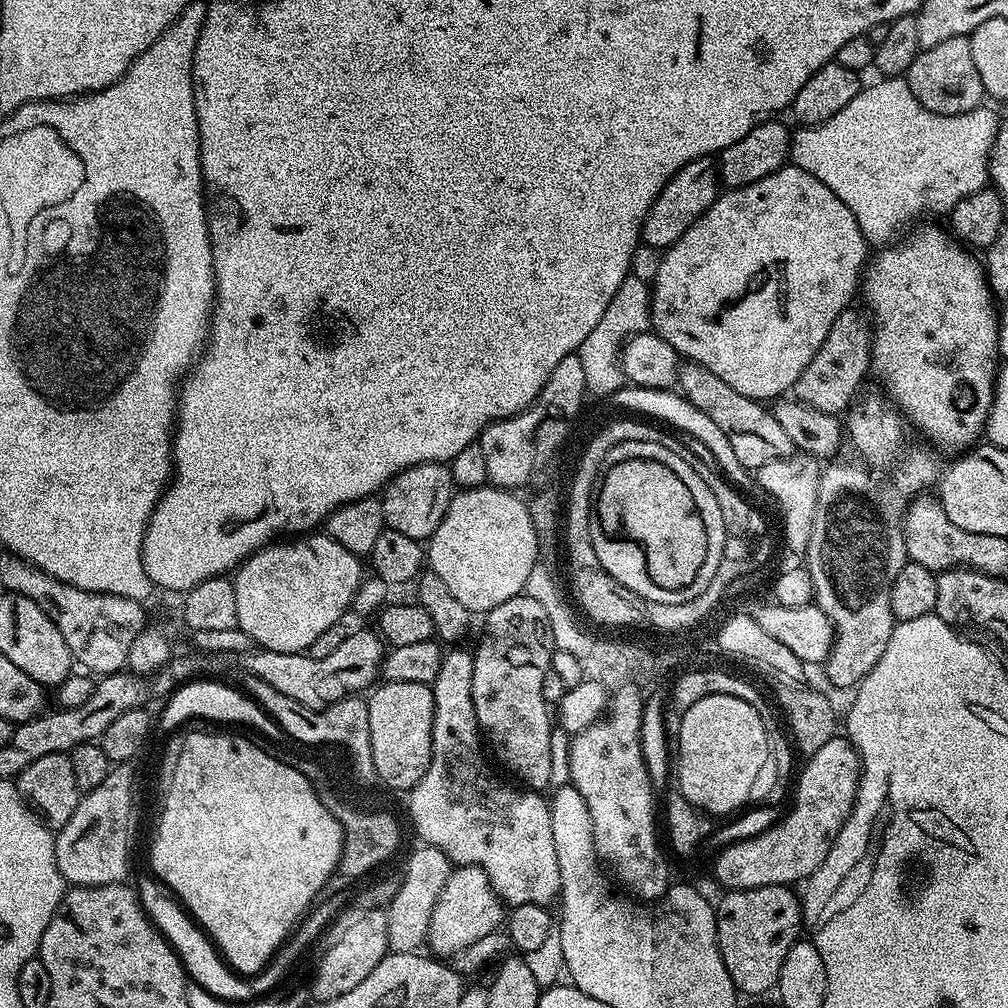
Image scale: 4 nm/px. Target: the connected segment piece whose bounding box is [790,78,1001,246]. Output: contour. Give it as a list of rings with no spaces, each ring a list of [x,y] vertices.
[[[880,78],[877,81],[877,84],[872,84],[869,88],[868,85],[861,87],[859,94],[854,98],[854,102],[842,106],[842,110],[838,110],[838,114],[834,114],[834,118],[826,118],[826,122],[821,124],[797,127],[792,132],[790,160],[795,167],[806,170],[806,174],[814,174],[814,178],[818,178],[818,182],[830,186],[830,190],[834,190],[834,194],[838,194],[838,198],[842,198],[842,202],[846,202],[846,206],[850,206],[850,214],[854,214],[854,218],[858,218],[858,226],[864,237],[868,239],[869,245],[888,246],[897,239],[896,232],[902,231],[911,220],[916,220],[919,216],[926,215],[927,212],[951,213],[952,208],[958,202],[962,202],[962,198],[985,188],[990,180],[988,155],[992,149],[994,138],[1000,129],[1001,117],[999,115],[995,116],[988,109],[988,106],[981,106],[970,110],[966,114],[954,114],[953,116],[934,114],[930,110],[926,110],[922,106],[922,102],[918,102],[918,98],[914,98],[914,90],[910,90],[907,79]]]

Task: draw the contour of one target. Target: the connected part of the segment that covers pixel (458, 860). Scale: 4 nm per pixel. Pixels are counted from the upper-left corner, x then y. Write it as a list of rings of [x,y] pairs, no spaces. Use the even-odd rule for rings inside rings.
[[[456,646],[445,651],[438,678],[431,684],[434,694],[434,726],[432,727],[432,757],[426,774],[407,793],[408,816],[421,836],[423,843],[436,847],[453,865],[473,864],[490,878],[490,886],[505,905],[551,905],[560,895],[558,857],[554,855],[554,830],[550,830],[550,804],[539,791],[524,786],[511,788],[492,773],[484,757],[480,723],[474,714],[472,679],[474,678],[473,653]]]

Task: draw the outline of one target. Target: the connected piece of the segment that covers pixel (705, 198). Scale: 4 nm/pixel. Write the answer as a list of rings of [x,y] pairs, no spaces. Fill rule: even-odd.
[[[703,156],[682,166],[682,170],[678,170],[678,174],[666,182],[662,194],[658,194],[654,206],[648,211],[644,219],[643,243],[657,250],[669,248],[678,242],[678,238],[682,238],[682,234],[686,234],[686,230],[690,230],[690,226],[694,226],[694,222],[714,203],[721,191],[718,164],[713,157]]]

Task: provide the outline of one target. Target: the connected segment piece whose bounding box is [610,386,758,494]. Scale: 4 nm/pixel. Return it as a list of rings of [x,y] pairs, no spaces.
[[[625,386],[620,388],[610,398],[611,404],[624,410],[630,410],[632,414],[643,416],[661,423],[667,427],[685,434],[700,442],[709,452],[709,457],[715,462],[717,469],[725,476],[728,482],[744,494],[757,491],[758,485],[755,480],[755,475],[751,469],[743,466],[738,460],[734,450],[731,449],[730,442],[727,441],[726,434],[723,434],[719,429],[718,424],[714,422],[708,414],[703,414],[702,410],[698,410],[693,403],[682,396],[677,391],[661,388],[638,388],[635,386]]]

